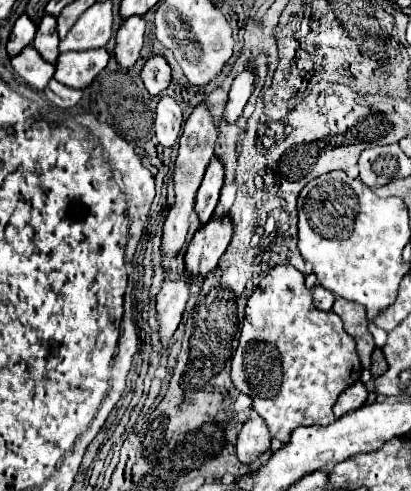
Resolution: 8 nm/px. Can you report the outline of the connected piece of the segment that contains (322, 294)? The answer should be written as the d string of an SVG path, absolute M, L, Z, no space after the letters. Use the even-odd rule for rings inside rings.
M316 285L316 287L312 289L312 295L314 295L314 305L316 305L318 309L328 311L328 309L332 307L332 303L334 303L334 295L332 295L328 289L320 287L320 285Z

